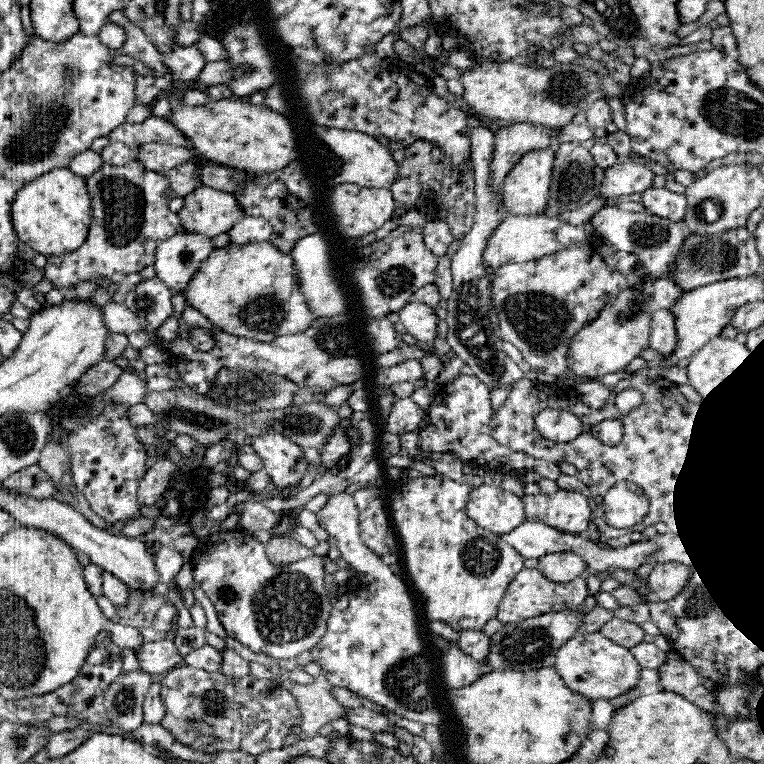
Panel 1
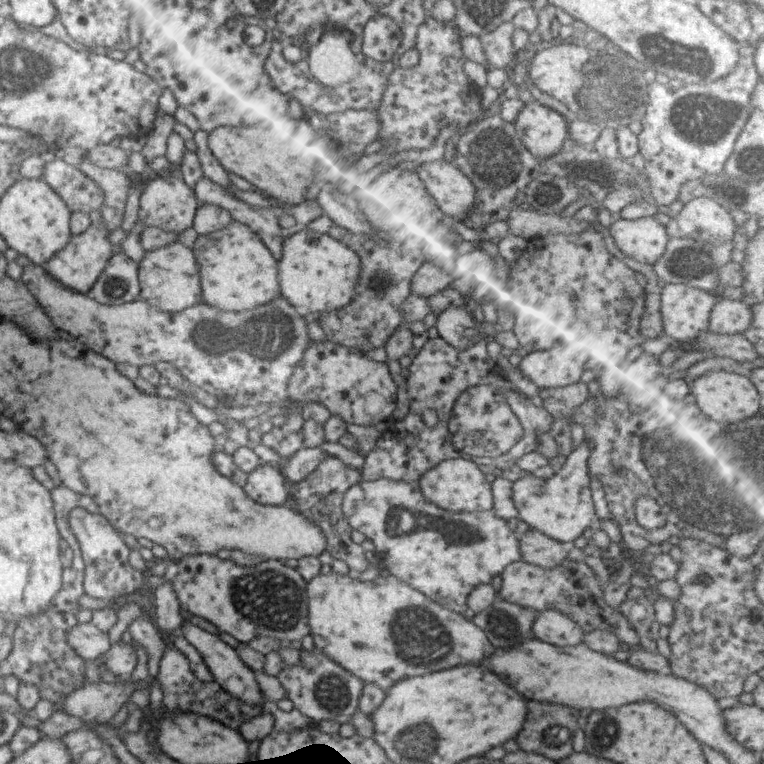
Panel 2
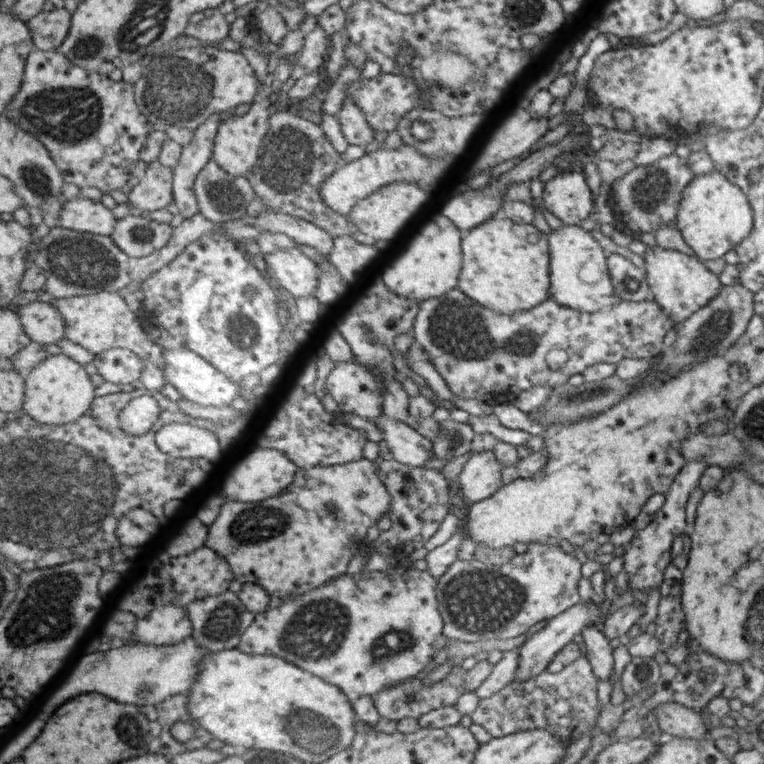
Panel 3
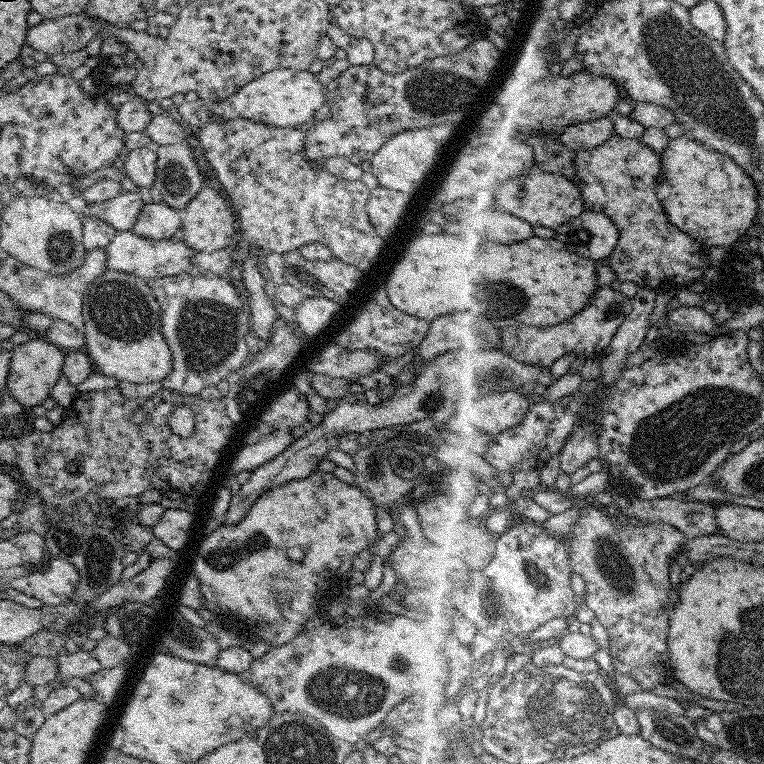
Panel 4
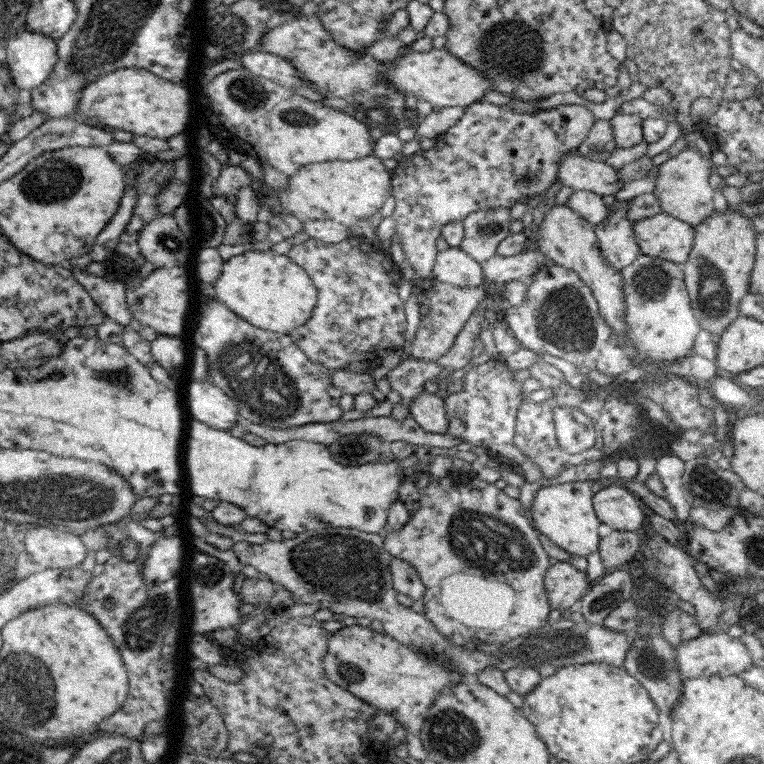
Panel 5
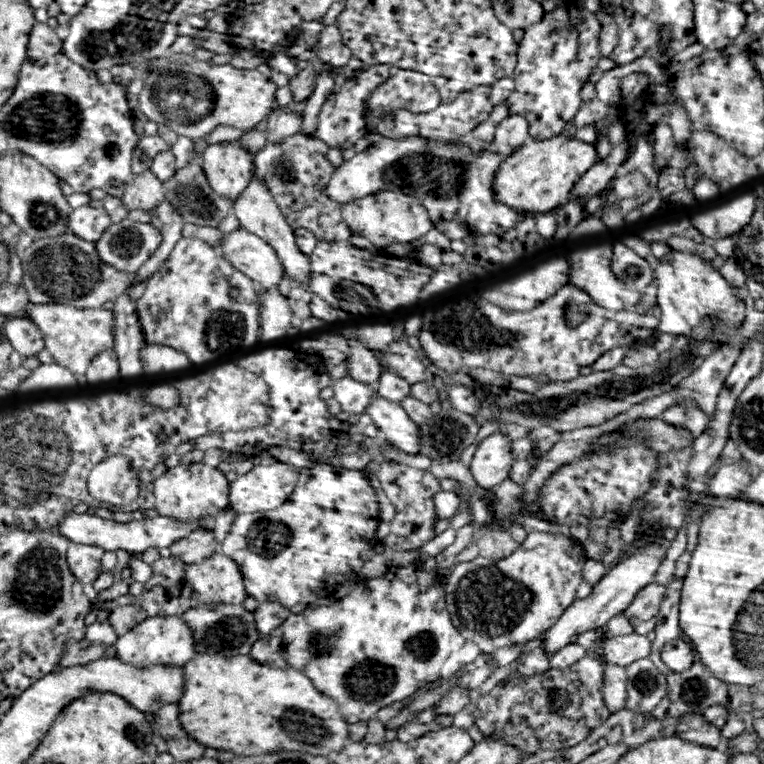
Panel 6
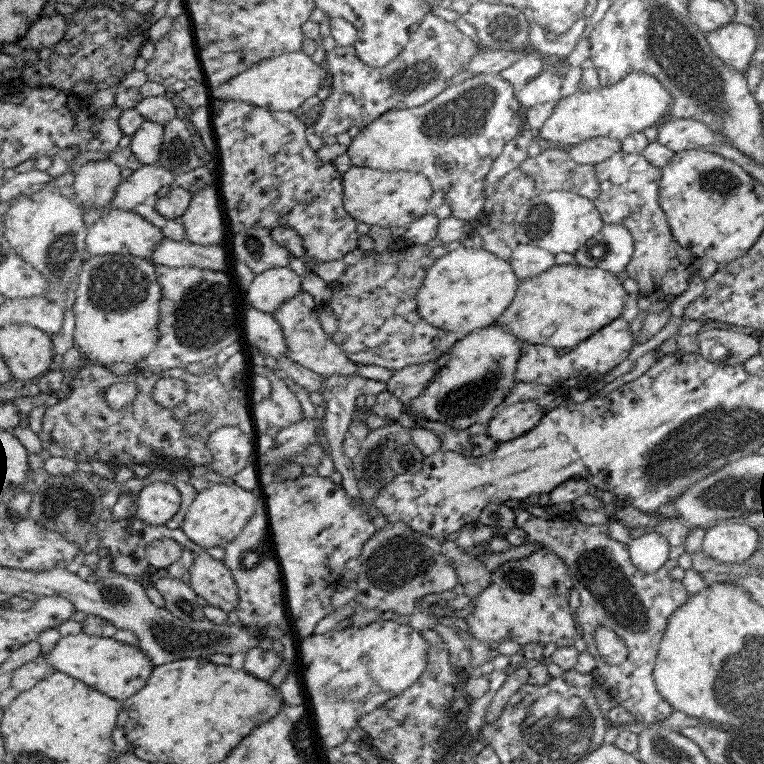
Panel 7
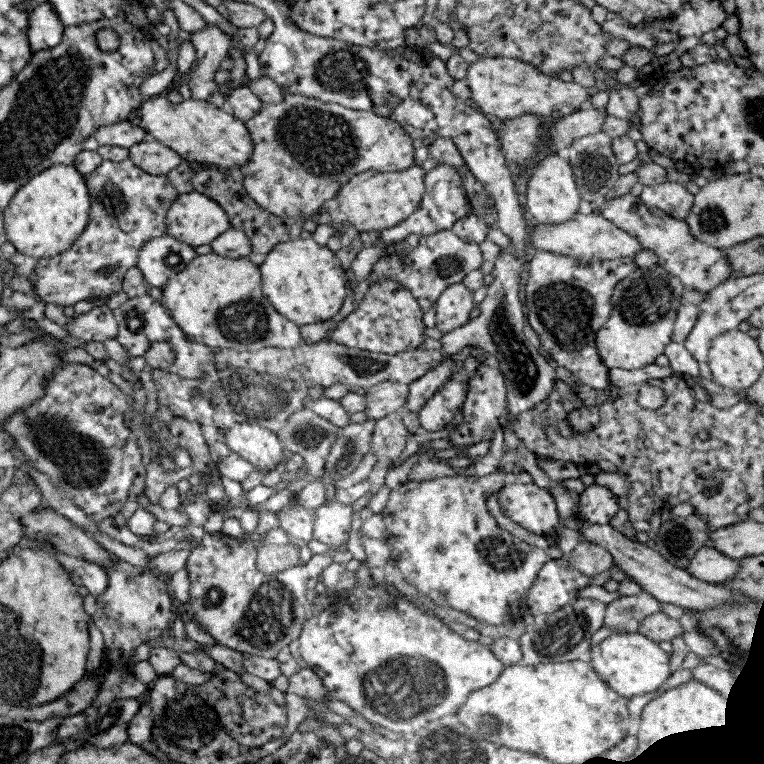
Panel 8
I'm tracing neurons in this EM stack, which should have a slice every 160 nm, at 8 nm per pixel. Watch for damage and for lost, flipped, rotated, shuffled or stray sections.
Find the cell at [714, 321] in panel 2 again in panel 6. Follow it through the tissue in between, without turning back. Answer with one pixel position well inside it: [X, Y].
[25, 335]

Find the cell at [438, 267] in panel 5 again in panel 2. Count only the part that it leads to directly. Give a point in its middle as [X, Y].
[455, 326]

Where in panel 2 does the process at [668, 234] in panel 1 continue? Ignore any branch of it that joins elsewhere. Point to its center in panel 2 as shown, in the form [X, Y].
[643, 241]

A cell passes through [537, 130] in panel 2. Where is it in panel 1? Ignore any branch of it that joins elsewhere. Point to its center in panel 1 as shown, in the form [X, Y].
[525, 184]

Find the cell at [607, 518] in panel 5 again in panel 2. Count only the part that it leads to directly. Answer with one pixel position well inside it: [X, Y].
[561, 507]

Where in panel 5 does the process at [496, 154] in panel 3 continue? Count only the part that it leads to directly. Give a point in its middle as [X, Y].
[130, 101]

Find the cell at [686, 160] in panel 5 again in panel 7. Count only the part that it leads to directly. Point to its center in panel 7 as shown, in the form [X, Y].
[96, 183]

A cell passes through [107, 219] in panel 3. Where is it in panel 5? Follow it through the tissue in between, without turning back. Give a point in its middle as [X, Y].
[572, 170]

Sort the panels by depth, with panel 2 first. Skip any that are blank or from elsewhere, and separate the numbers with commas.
2, 3, 6, 1, 8, 4, 7, 5

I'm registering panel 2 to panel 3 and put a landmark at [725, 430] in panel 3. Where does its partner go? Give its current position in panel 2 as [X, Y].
[23, 429]

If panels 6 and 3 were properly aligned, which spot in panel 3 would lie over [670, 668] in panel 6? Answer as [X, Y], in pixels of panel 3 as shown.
[667, 670]

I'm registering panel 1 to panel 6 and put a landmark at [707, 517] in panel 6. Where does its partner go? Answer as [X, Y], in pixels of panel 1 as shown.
[65, 521]

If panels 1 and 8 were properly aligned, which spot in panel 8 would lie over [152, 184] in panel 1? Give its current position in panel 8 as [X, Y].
[138, 188]

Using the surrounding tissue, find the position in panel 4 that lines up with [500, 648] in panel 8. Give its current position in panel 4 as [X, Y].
[248, 649]

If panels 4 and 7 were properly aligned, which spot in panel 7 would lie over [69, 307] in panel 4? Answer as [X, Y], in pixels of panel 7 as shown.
[69, 290]

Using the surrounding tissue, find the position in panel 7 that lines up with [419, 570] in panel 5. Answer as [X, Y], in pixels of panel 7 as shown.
[326, 573]

